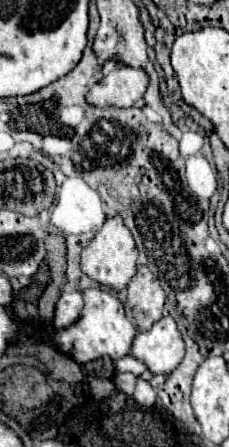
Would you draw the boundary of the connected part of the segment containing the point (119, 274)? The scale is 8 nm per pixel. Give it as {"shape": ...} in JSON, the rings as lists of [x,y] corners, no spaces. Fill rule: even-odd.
{"shape":[[[114,216],[114,218],[108,218],[104,222],[102,230],[82,250],[80,266],[82,266],[82,272],[86,276],[90,276],[92,280],[120,292],[120,290],[124,290],[128,286],[128,282],[136,274],[136,258],[138,258],[138,250],[136,250],[136,242],[134,242],[130,230],[124,226],[120,216]]]}

